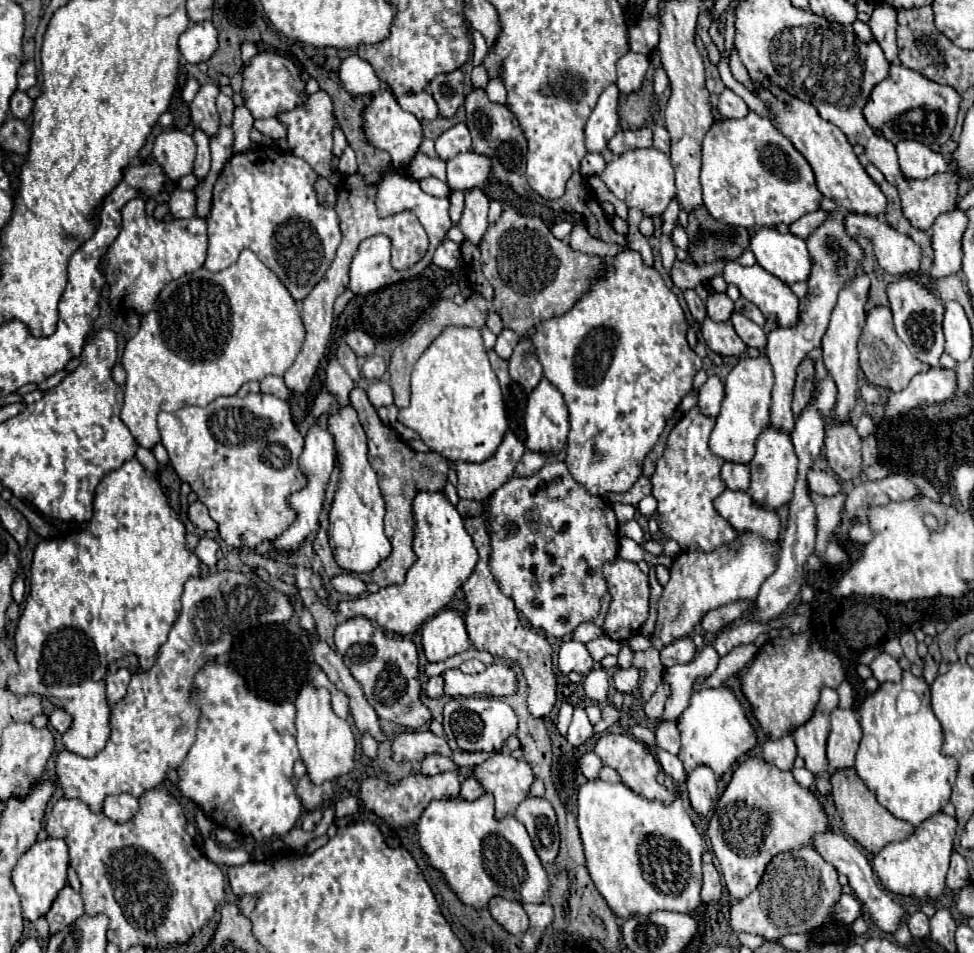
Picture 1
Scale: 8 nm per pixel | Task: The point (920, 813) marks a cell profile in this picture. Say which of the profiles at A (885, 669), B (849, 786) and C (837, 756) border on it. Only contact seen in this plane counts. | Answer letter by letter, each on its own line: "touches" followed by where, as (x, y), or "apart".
A: touches (894, 681)
B: touches (878, 801)
C: touches (861, 736)

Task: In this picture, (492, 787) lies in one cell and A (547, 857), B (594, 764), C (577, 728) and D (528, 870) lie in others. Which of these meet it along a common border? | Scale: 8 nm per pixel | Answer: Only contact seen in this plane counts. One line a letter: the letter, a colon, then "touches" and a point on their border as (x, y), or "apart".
A: touches (519, 804)
B: apart
C: apart
D: touches (494, 807)

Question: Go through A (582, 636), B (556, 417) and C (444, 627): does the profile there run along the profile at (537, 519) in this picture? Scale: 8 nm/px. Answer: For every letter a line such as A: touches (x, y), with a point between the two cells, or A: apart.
A: touches (578, 625)
B: touches (557, 455)
C: apart

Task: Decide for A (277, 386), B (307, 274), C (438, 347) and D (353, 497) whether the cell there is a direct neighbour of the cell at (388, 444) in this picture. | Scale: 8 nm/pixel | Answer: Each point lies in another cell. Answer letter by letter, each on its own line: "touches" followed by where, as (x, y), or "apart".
A: apart
B: apart
C: touches (442, 455)
D: touches (379, 489)

